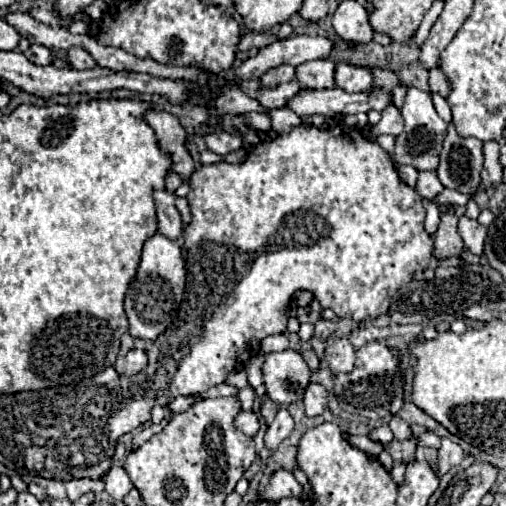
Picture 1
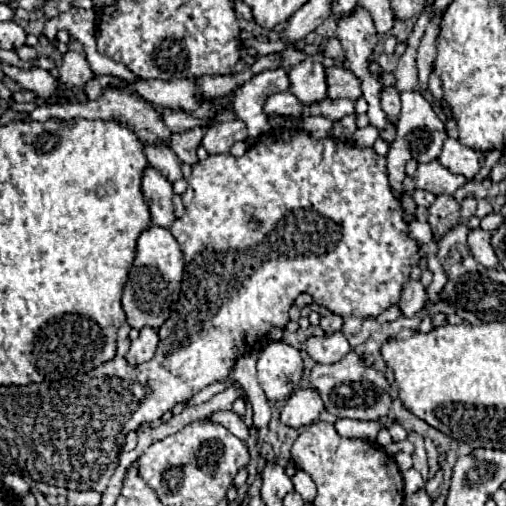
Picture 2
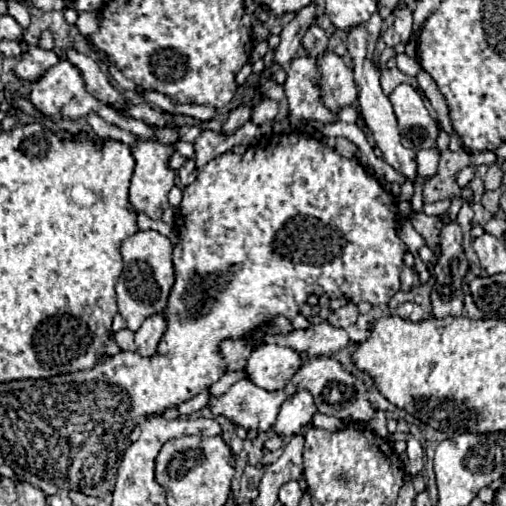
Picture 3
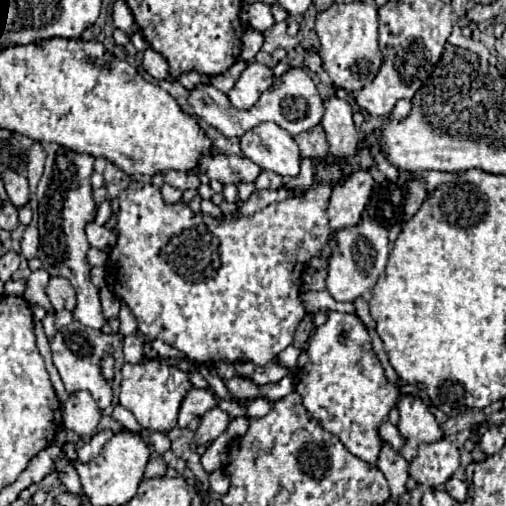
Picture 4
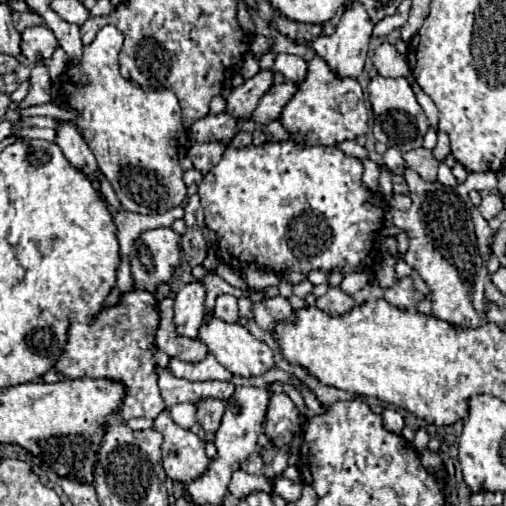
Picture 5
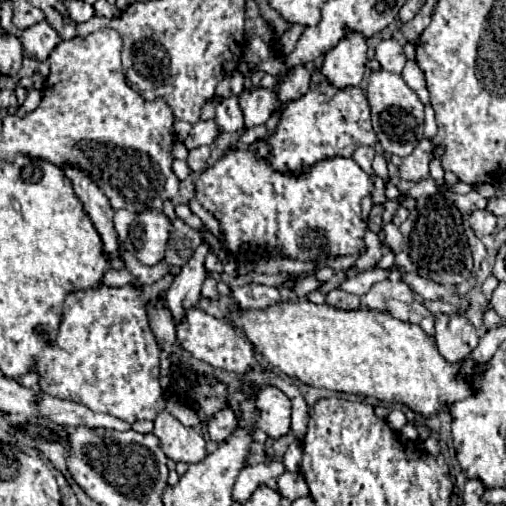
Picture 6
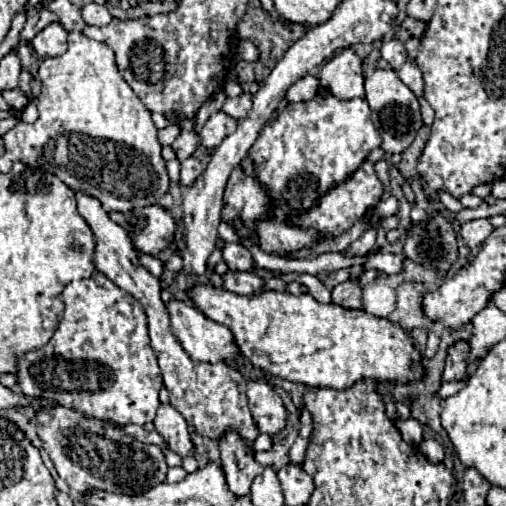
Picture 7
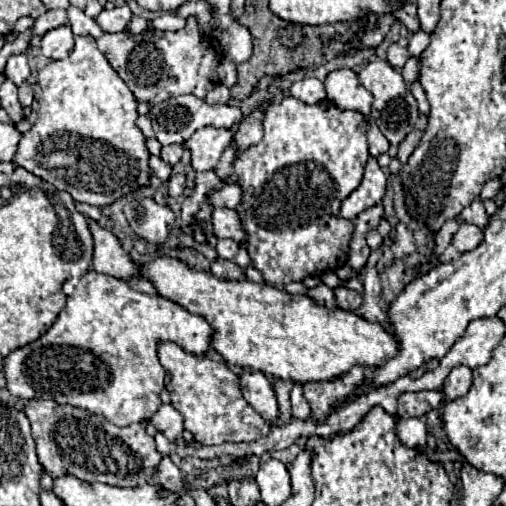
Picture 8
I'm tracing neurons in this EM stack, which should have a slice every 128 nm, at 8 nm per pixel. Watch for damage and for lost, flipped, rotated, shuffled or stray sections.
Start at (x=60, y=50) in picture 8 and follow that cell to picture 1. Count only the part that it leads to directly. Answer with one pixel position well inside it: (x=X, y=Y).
(x=0, y=36)

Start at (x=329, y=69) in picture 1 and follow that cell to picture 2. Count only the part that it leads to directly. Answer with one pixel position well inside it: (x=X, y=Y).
(x=308, y=81)

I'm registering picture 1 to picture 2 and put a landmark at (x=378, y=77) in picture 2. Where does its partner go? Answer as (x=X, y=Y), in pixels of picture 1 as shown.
(x=378, y=77)

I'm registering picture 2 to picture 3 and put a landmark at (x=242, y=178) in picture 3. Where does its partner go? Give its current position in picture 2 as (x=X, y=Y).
(x=246, y=173)

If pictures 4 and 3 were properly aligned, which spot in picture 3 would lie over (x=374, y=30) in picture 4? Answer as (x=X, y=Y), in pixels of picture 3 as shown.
(x=174, y=496)

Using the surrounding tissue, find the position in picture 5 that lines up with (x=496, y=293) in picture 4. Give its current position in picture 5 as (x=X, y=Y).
(x=3, y=259)

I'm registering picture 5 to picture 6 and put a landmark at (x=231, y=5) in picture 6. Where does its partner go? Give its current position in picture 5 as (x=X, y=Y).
(x=231, y=3)

